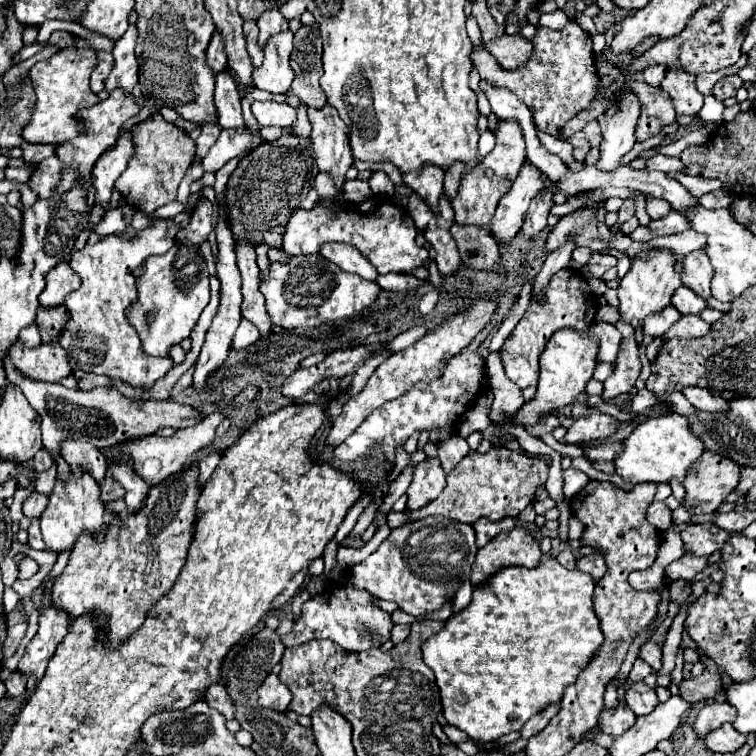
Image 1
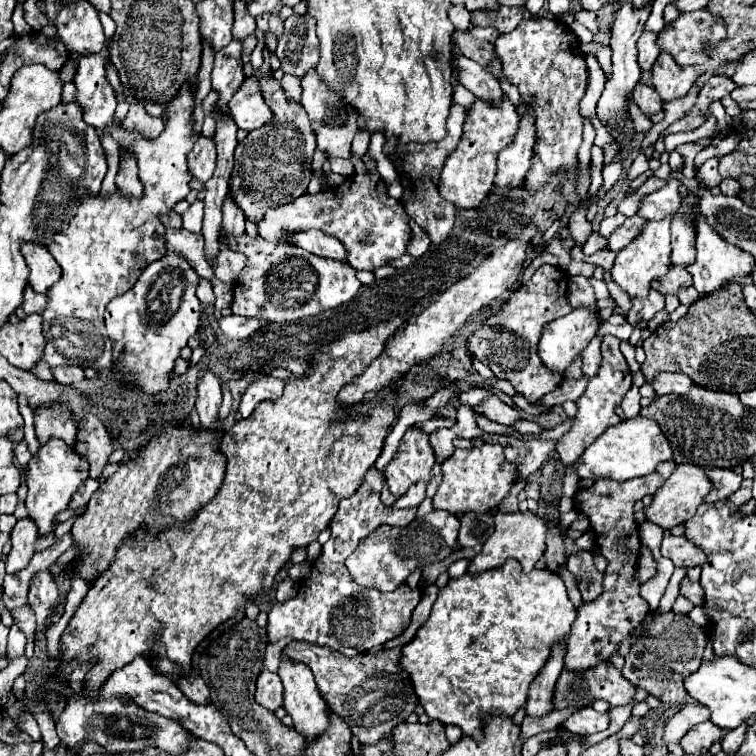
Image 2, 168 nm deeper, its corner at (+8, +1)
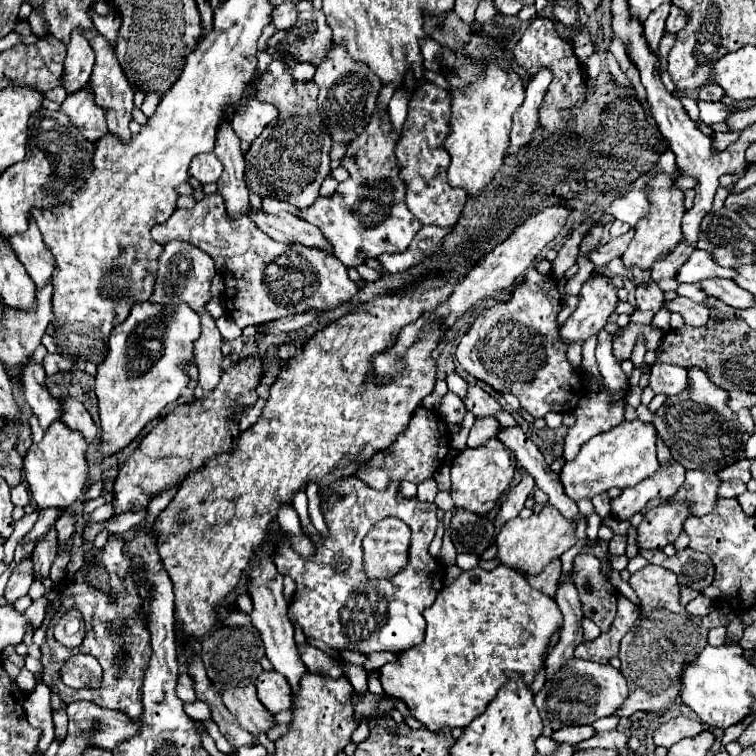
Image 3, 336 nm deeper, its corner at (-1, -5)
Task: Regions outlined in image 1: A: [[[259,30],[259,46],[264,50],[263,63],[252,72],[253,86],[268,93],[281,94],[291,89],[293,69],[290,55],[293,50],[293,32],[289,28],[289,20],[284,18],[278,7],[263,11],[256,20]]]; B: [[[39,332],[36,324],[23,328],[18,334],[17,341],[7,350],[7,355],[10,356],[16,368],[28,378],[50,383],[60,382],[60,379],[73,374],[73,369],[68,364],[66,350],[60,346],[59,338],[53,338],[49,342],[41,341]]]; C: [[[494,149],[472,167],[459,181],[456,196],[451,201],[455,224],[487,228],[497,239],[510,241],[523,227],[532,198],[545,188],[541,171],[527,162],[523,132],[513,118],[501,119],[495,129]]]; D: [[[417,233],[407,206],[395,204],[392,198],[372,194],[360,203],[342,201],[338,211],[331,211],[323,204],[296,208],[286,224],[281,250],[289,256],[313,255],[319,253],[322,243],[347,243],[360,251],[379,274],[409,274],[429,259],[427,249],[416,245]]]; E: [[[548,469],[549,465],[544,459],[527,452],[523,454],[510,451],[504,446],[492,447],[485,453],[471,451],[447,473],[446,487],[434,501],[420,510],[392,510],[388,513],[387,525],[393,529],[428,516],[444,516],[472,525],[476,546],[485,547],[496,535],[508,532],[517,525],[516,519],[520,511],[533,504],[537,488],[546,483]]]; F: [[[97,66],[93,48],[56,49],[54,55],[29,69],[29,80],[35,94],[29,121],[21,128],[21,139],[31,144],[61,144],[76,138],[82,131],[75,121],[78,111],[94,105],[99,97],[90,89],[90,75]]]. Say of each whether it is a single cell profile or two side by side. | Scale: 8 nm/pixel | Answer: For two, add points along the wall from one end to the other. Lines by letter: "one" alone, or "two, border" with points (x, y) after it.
A: two, border (289, 28), (273, 34), (265, 42), (263, 48)
B: two, border (18, 339), (27, 346), (36, 346), (42, 342)
C: two, border (526, 162), (519, 168), (508, 189), (497, 201), (488, 228)
D: one
E: two, border (515, 519), (505, 516), (492, 520), (482, 516), (471, 524)
F: one

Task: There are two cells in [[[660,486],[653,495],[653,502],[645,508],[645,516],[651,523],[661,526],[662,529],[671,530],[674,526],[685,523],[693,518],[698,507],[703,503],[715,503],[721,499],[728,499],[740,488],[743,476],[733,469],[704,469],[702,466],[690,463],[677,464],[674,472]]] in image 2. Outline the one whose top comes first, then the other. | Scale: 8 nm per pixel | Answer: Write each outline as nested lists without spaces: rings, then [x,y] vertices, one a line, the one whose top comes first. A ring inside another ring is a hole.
[[[690,463],[677,464],[674,472],[671,473],[659,490],[654,493],[651,505],[645,508],[645,516],[649,522],[668,530],[693,518],[693,514],[696,514],[698,507],[705,503],[706,496],[713,489],[713,482],[708,477],[707,469],[702,466]]]
[[[707,469],[708,477],[713,482],[713,489],[706,496],[705,503],[715,503],[721,499],[728,499],[731,494],[734,494],[740,488],[740,482],[743,476],[733,469]]]

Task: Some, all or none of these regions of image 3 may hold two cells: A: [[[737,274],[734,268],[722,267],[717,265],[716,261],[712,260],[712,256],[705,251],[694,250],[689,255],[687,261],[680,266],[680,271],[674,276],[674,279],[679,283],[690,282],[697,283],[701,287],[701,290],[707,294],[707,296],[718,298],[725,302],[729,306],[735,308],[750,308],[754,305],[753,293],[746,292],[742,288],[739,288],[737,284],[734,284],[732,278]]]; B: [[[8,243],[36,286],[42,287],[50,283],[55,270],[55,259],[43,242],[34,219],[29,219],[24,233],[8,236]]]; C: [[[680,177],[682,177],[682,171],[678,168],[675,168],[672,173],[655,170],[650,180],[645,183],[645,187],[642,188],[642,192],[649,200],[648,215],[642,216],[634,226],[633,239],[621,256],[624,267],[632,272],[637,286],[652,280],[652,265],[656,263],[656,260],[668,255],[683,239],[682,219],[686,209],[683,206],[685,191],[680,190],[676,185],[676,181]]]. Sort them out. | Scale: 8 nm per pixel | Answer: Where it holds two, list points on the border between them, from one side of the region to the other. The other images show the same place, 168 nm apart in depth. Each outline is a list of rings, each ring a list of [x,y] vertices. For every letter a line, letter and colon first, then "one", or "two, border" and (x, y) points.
A: two, border (731, 279), (706, 278), (696, 282)
B: one
C: one

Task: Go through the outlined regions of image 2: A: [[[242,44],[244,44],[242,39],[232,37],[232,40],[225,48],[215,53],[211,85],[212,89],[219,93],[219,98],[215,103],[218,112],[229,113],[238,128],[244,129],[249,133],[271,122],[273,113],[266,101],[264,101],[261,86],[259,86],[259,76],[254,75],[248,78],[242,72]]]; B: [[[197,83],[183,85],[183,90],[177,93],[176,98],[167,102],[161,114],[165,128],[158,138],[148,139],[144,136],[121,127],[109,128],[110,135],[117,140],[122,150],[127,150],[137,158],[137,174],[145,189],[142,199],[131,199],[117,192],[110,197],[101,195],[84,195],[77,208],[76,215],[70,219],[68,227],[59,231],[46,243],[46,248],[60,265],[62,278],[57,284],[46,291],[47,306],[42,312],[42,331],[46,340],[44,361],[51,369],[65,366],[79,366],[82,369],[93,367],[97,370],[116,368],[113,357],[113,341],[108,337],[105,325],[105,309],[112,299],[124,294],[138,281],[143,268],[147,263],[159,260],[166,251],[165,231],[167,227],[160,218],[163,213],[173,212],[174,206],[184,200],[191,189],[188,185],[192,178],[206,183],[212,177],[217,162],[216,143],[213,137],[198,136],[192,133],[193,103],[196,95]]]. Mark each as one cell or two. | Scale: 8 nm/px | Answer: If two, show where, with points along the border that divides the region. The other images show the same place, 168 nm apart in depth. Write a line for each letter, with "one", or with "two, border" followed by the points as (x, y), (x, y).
A: two, border (245, 77), (227, 101), (229, 112)
B: two, border (197, 137), (186, 154), (187, 169), (193, 177)

